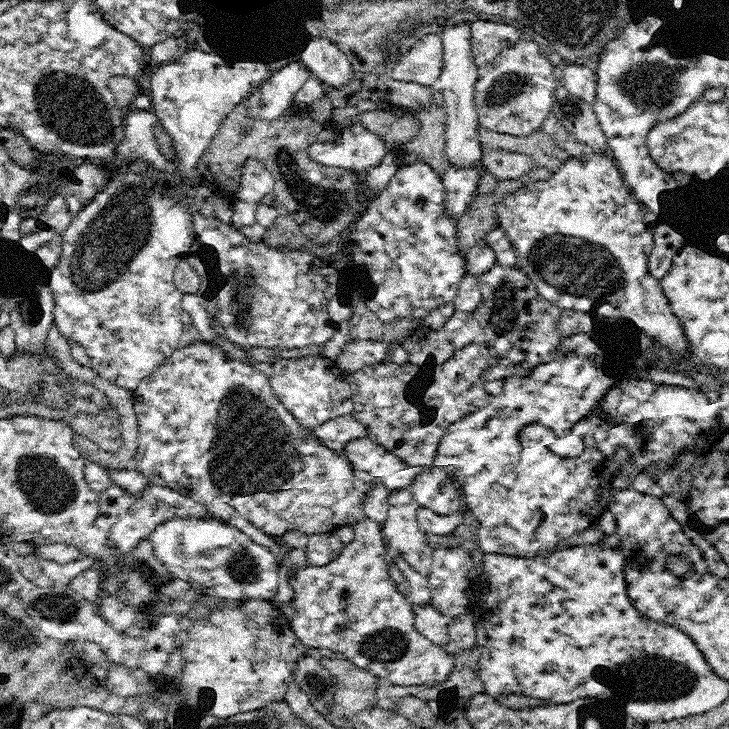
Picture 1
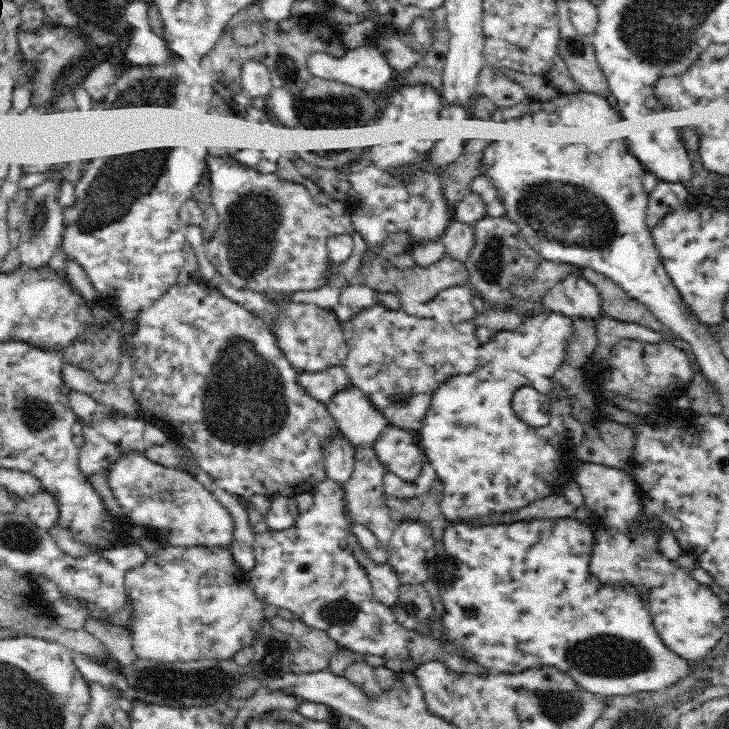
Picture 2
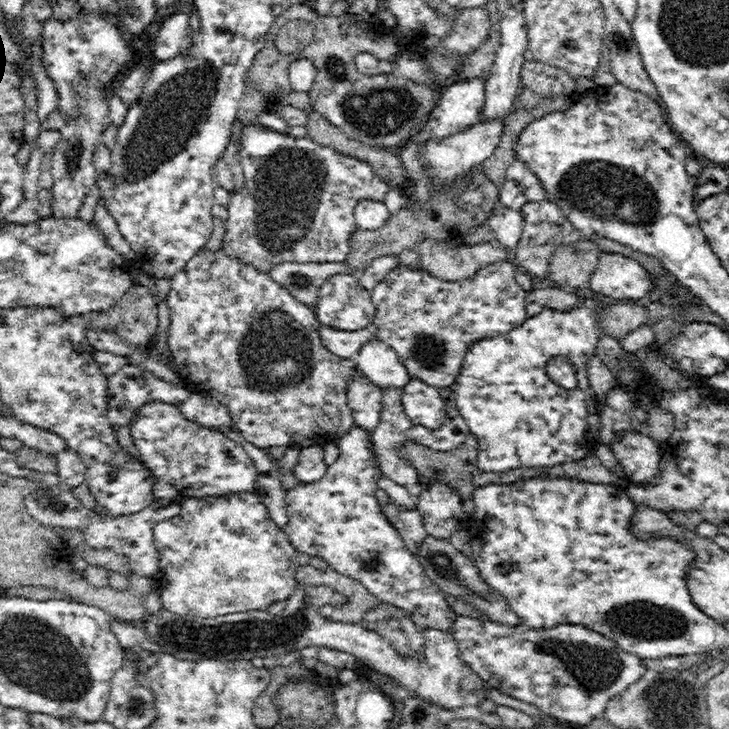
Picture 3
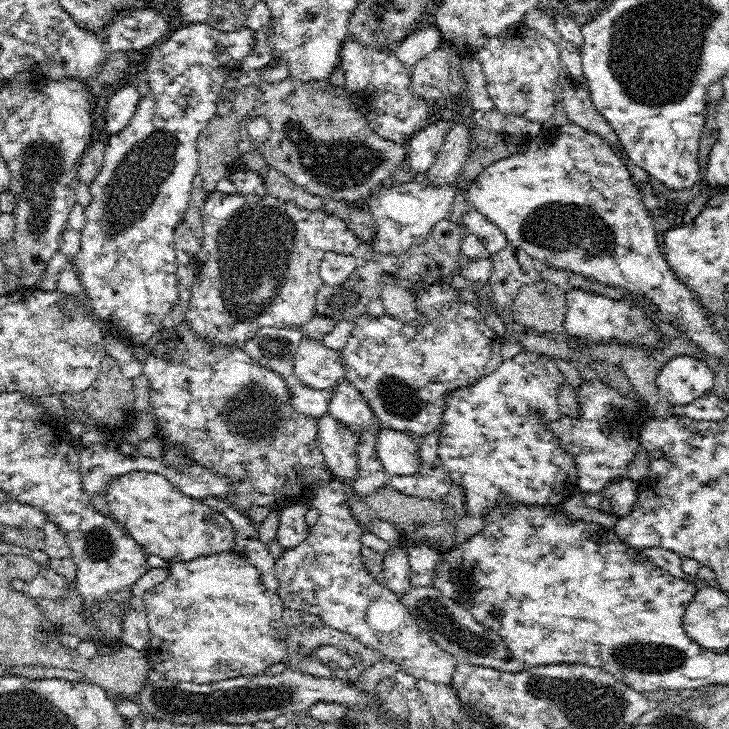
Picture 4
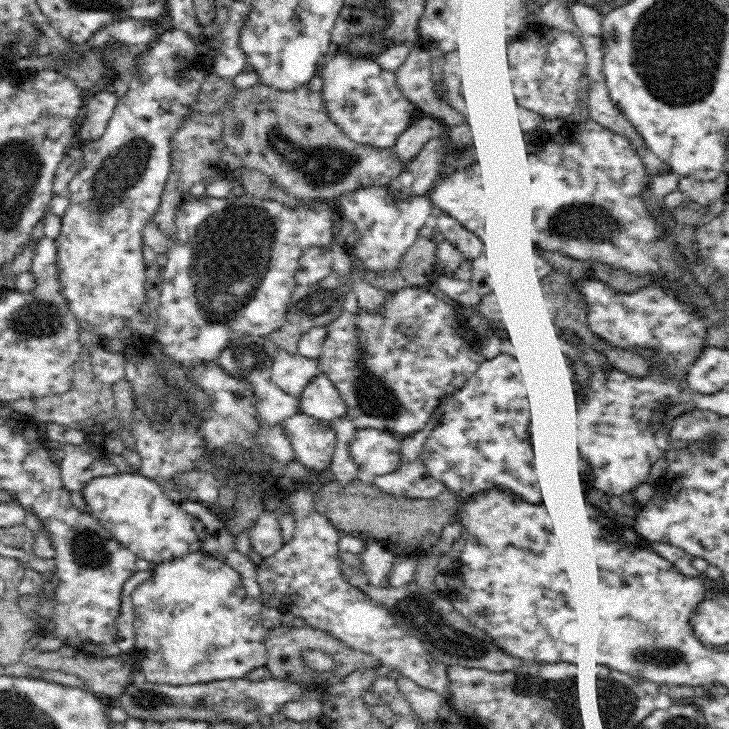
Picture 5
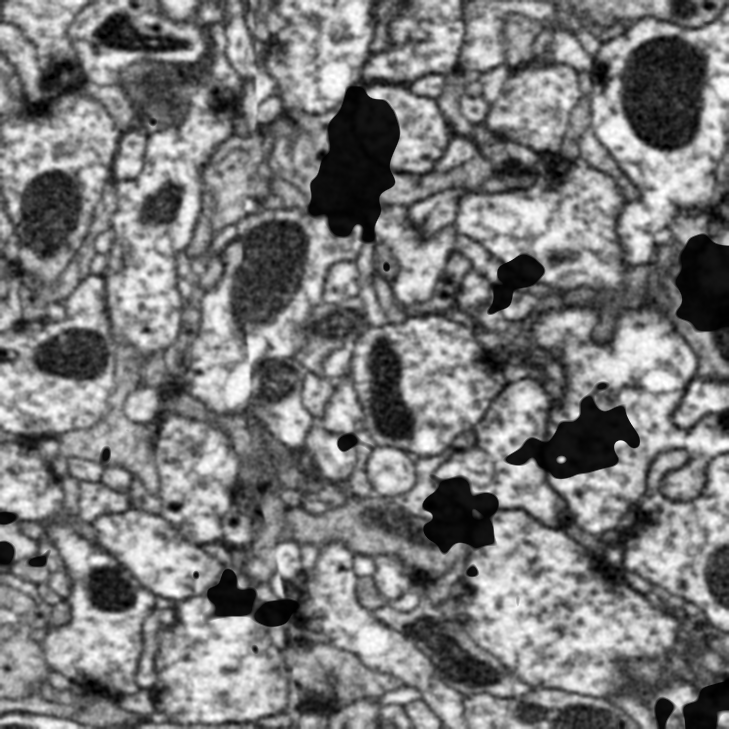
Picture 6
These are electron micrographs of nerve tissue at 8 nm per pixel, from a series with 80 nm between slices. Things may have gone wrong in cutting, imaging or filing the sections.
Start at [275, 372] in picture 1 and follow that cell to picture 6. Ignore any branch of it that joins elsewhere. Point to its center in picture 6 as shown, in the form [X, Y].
[317, 392]

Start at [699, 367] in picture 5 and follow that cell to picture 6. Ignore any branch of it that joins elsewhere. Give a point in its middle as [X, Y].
[704, 398]

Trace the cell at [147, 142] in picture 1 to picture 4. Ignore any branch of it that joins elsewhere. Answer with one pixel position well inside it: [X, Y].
[123, 105]

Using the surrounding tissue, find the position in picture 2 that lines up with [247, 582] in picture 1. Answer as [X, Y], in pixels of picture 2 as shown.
[208, 537]

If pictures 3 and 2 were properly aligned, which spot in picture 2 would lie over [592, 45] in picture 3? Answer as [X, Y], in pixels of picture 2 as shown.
[546, 50]

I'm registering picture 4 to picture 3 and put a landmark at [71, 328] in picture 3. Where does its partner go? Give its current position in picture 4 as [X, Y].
[47, 406]

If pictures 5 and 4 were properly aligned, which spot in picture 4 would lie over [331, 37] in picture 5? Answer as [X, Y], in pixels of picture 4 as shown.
[350, 34]

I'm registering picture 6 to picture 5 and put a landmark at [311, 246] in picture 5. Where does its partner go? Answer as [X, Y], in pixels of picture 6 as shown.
[342, 267]

